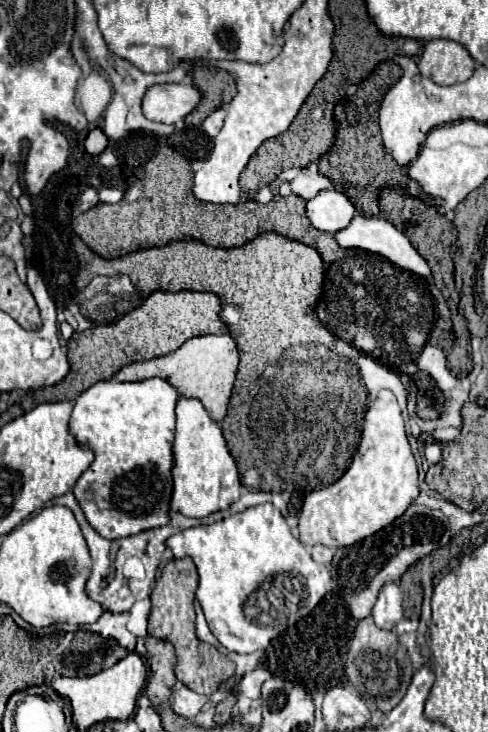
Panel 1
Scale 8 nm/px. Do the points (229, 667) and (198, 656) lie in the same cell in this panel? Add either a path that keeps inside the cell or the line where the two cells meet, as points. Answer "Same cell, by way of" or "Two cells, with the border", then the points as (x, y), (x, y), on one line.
Same cell, by way of (211, 666)

